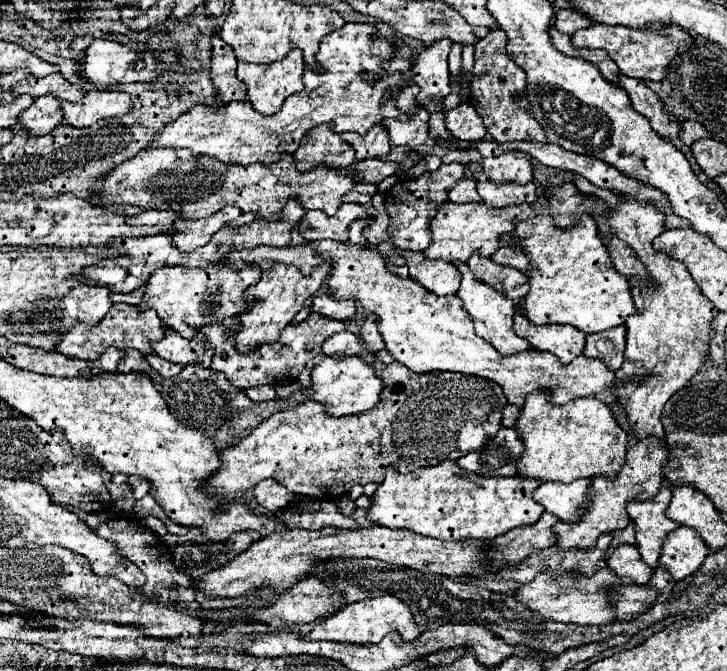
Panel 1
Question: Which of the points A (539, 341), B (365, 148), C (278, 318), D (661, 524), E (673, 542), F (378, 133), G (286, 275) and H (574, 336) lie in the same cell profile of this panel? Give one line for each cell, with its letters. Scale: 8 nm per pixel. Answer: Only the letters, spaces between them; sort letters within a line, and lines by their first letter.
A H
B F
C G
D
E

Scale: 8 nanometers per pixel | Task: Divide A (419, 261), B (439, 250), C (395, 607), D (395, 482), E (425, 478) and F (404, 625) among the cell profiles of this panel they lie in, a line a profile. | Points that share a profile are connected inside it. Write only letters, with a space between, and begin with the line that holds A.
A
B
C F
D E

